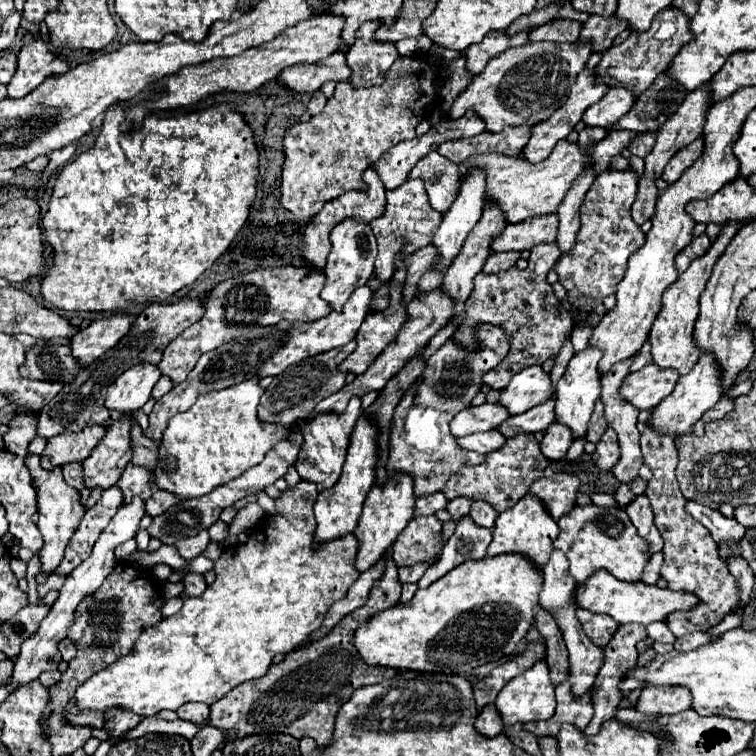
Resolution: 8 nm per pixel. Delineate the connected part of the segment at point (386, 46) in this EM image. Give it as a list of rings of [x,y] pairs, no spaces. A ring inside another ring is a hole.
[[[367,21],[357,29],[355,43],[347,49],[345,59],[351,69],[349,83],[353,87],[375,87],[383,83],[385,73],[399,57],[393,43],[375,43],[373,33],[377,31],[377,21]]]

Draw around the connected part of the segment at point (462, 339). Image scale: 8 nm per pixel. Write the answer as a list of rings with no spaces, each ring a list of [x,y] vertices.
[[[545,243],[531,249],[529,267],[519,270],[511,267],[507,271],[487,275],[479,273],[475,279],[473,293],[465,303],[465,319],[453,333],[453,341],[465,349],[475,351],[479,347],[479,339],[475,329],[483,323],[501,327],[509,339],[509,355],[493,369],[487,371],[483,383],[491,389],[501,389],[509,383],[509,379],[531,365],[543,365],[547,359],[555,359],[557,351],[561,351],[563,343],[567,341],[569,333],[573,331],[573,321],[569,311],[559,311],[559,299],[553,295],[551,285],[545,281],[549,269],[553,269],[555,261],[559,259],[561,249],[557,243]]]

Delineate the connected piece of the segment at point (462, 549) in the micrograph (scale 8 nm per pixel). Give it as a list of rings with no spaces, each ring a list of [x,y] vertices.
[[[463,517],[455,525],[457,525],[457,529],[455,529],[453,537],[445,543],[441,557],[419,579],[417,585],[421,589],[429,587],[433,581],[443,577],[445,573],[449,573],[457,565],[461,565],[469,559],[483,559],[487,555],[487,547],[489,547],[491,537],[493,537],[491,529],[475,527],[475,523],[469,521],[469,517]]]

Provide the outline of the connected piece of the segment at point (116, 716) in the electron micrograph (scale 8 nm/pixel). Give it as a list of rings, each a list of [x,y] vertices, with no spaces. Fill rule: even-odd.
[[[111,709],[105,713],[105,725],[103,729],[111,737],[123,737],[127,731],[135,729],[139,725],[141,717],[133,715],[131,711],[121,711],[121,709]]]

